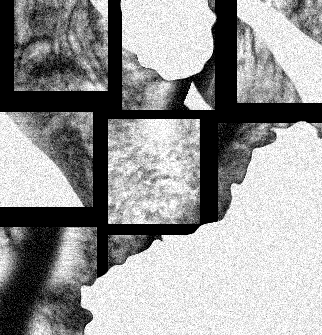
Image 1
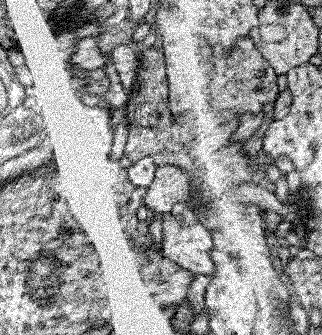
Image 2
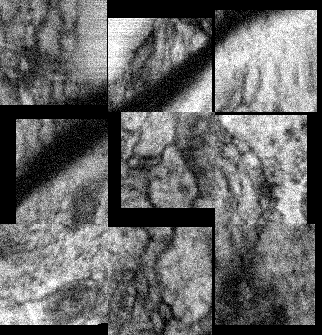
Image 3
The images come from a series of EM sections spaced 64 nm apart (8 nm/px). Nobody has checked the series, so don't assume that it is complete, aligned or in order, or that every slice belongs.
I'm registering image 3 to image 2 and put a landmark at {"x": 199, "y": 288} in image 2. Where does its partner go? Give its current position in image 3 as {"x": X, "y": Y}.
{"x": 154, "y": 252}

